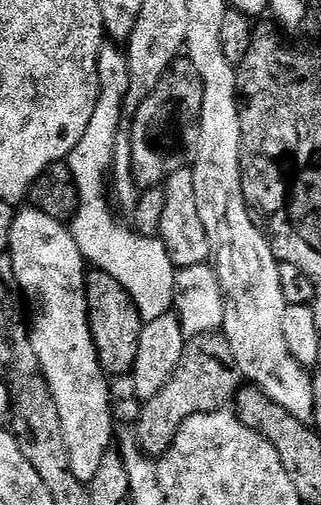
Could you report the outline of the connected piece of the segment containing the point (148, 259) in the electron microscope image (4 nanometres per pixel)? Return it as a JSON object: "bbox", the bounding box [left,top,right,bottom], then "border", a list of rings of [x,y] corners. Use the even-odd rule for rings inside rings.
{"bbox":[67,46,178,324],"border":[[[102,46],[99,53],[99,85],[99,101],[95,105],[91,125],[87,125],[87,133],[83,133],[79,145],[75,145],[67,160],[77,182],[81,202],[71,220],[71,230],[86,264],[103,273],[111,273],[111,277],[127,289],[131,301],[135,301],[139,309],[142,324],[146,324],[174,310],[173,294],[178,268],[170,263],[169,250],[160,238],[139,235],[126,224],[125,228],[113,216],[114,208],[107,198],[107,180],[110,178],[116,137],[123,131],[121,119],[125,115],[124,98],[128,91],[128,57],[120,46]]]}

